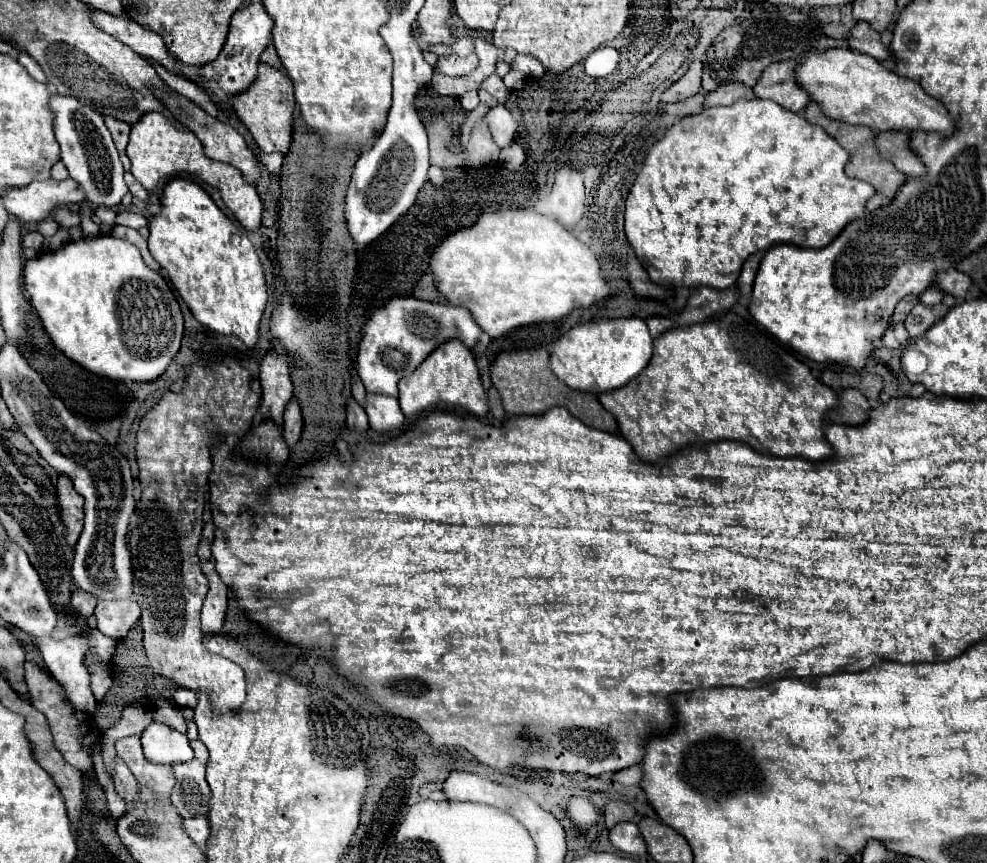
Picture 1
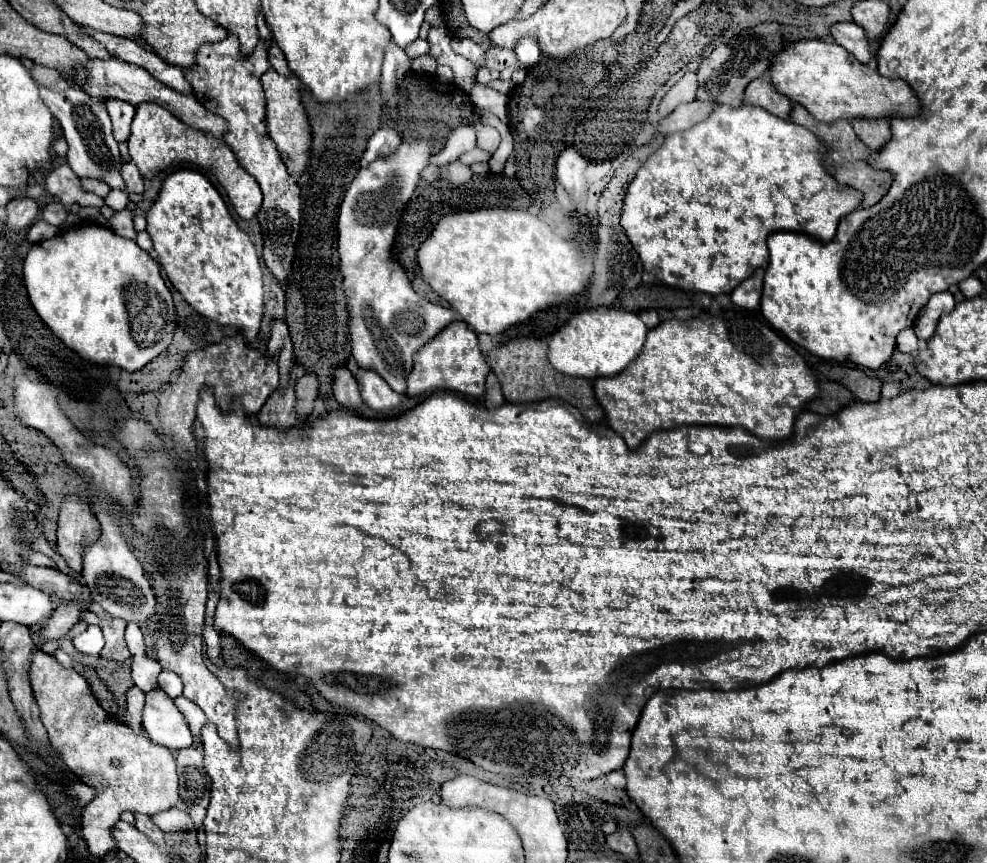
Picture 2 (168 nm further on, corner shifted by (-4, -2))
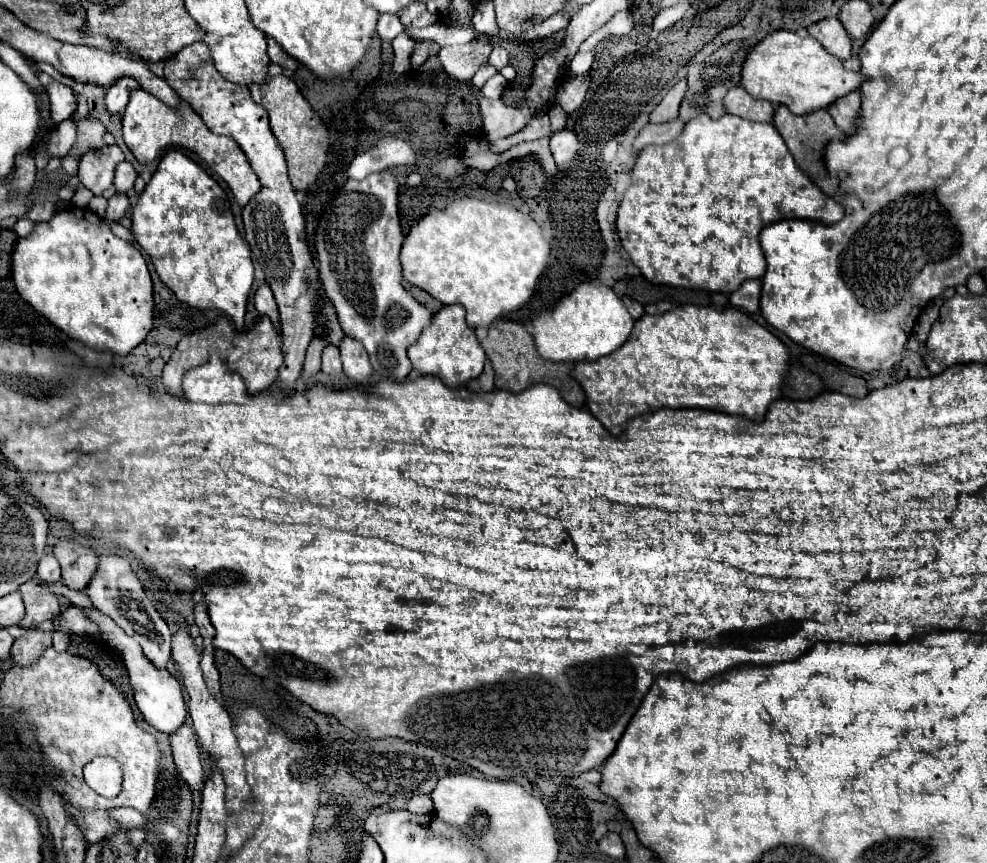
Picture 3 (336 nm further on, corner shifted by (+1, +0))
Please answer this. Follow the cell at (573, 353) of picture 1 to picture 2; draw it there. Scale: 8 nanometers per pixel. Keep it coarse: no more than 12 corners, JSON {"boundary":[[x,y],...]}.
{"boundary":[[583,309],[551,335],[547,357],[573,377],[613,377],[639,355],[645,323]]}

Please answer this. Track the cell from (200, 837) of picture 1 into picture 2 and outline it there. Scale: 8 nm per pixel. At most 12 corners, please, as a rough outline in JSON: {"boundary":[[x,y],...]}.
{"boundary":[[179,809],[151,815],[165,833],[197,827],[189,813]]}

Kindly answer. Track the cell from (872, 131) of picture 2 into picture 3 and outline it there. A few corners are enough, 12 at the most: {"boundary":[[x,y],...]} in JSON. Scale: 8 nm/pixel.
{"boundary":[[860,91],[830,105],[828,113],[846,135],[858,129]]}

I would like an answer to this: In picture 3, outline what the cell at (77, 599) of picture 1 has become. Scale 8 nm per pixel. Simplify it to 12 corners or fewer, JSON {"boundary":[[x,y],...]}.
{"boundary":[[30,629],[12,645],[14,665],[30,665],[52,631]]}

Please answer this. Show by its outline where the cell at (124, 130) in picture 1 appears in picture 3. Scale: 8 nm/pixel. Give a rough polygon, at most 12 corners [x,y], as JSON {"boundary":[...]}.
{"boundary":[[120,79],[106,91],[106,109],[122,117],[140,85]]}

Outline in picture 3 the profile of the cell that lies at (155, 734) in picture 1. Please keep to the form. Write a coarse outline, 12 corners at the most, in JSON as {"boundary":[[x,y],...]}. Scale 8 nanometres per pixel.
{"boundary":[[96,607],[82,609],[122,655],[136,707],[172,735],[186,703],[176,677]]}

